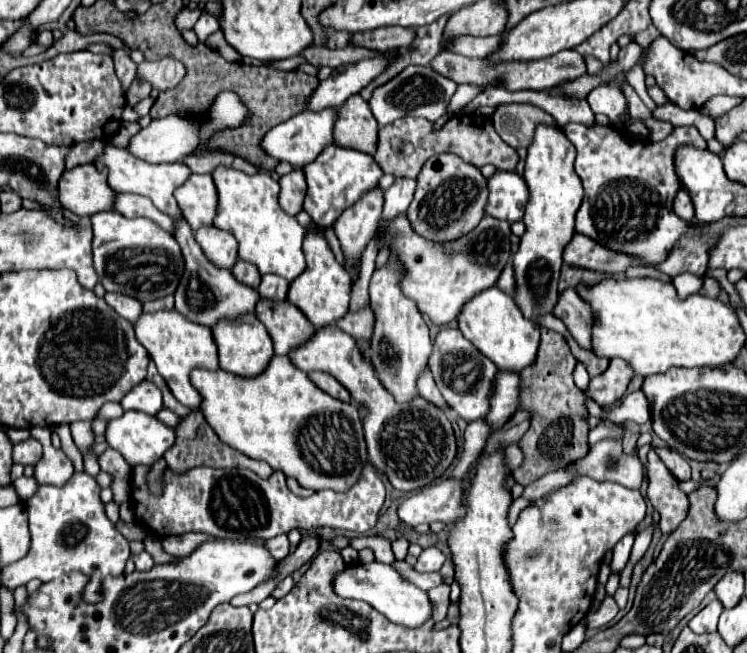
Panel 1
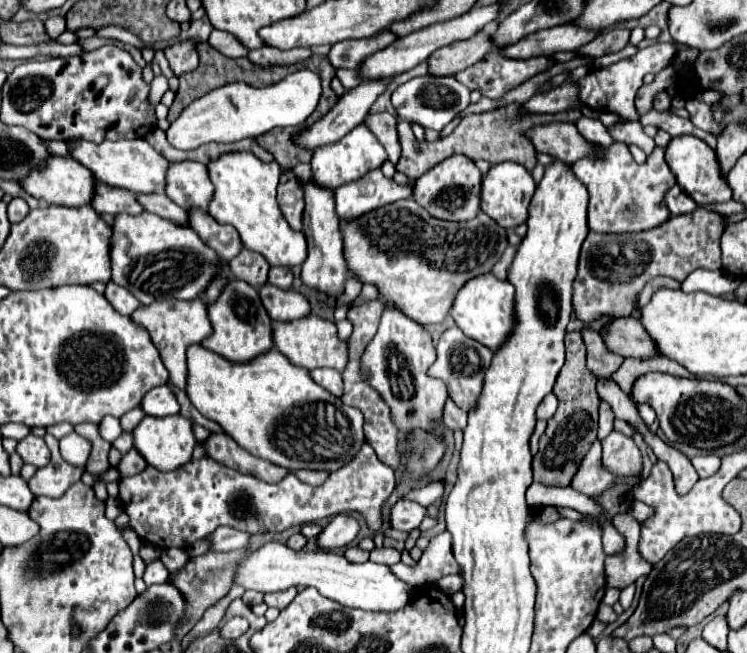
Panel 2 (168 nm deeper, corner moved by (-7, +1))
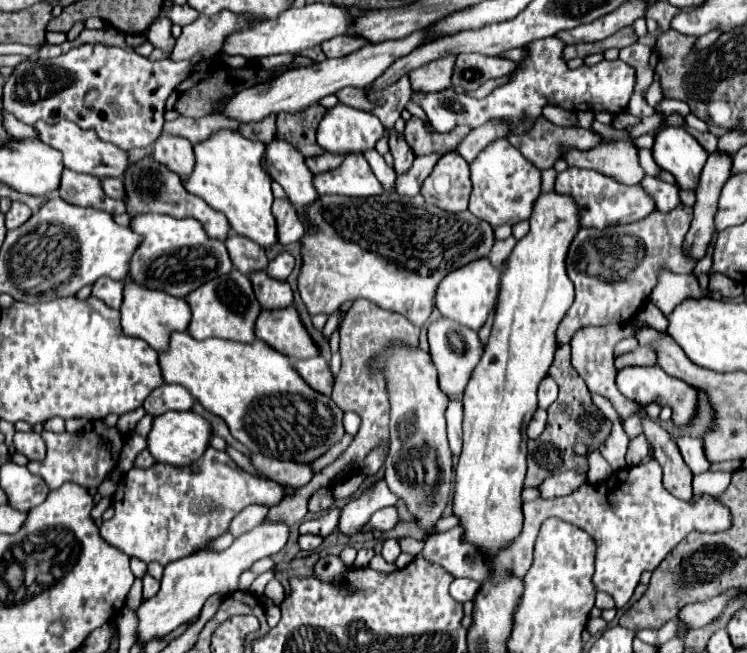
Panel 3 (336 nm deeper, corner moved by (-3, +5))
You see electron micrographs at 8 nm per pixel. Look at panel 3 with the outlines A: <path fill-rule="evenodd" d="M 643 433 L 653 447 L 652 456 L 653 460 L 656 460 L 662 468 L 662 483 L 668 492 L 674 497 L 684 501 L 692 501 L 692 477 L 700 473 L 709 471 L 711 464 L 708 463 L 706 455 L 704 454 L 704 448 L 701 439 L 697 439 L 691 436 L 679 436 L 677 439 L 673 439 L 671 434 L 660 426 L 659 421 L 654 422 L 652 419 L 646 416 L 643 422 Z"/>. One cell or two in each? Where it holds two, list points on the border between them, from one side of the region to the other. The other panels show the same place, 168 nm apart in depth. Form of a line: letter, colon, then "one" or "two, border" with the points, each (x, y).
A: two, border (675, 439), (676, 448), (684, 463), (693, 474)

